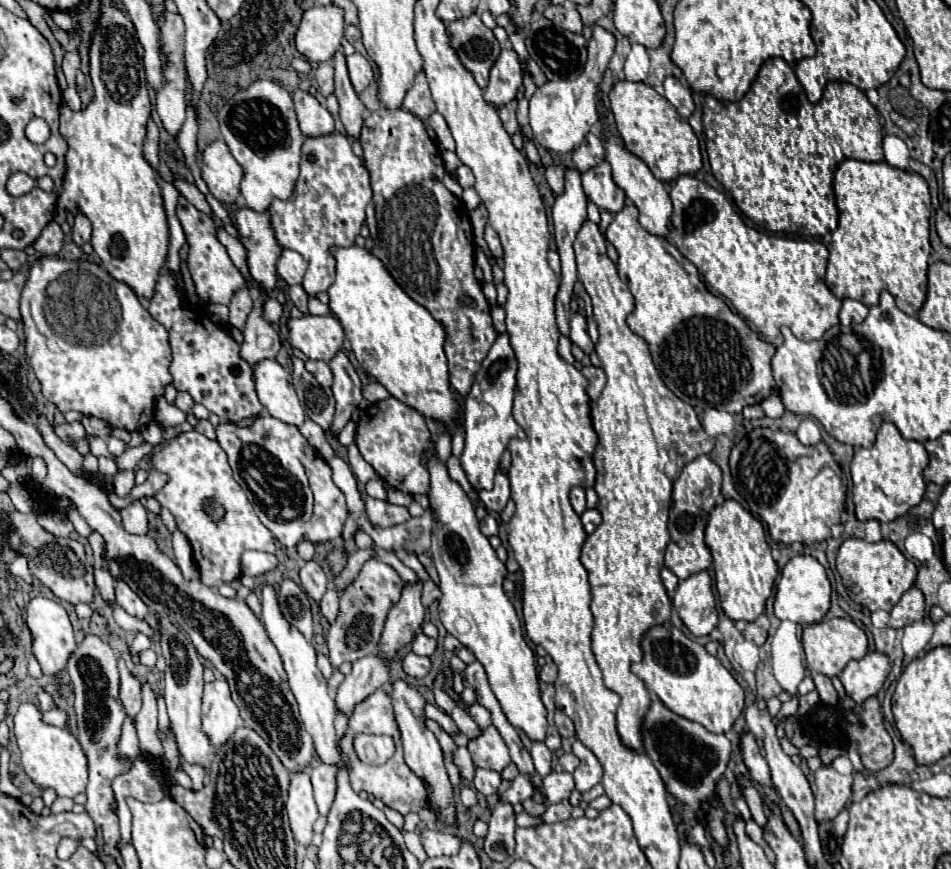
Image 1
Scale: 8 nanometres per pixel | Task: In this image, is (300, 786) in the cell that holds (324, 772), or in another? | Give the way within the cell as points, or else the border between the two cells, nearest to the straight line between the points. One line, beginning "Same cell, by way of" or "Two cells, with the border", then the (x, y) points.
Two cells, with the border (310, 770), (311, 784), (313, 787), (313, 796), (315, 799), (315, 804), (318, 806), (319, 816)

